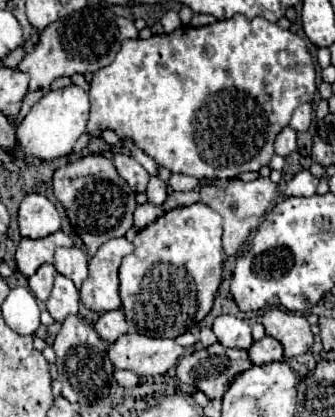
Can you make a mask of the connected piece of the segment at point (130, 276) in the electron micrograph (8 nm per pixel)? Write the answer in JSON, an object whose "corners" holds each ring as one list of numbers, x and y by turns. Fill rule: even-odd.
{"corners":[[193,203,193,205,187,205,187,207,175,207,171,211,165,211,155,223,151,223,149,227,141,229,137,233,137,237,133,239,133,245,135,245,135,251,131,255,127,255,121,263,121,271,119,271,119,279,121,279,121,287,119,287,119,293,121,293,121,301,123,301,123,311,125,311,125,317,127,321,133,323,133,327,141,333,141,335,153,335,153,337,169,337,169,339,175,339,177,335,183,335,185,331,193,329,195,325,199,325,203,321,203,317,211,311,213,307,213,299,217,295,217,289,221,285,221,279,223,279,223,247,221,247,221,215,211,209,209,205,205,203]]}

